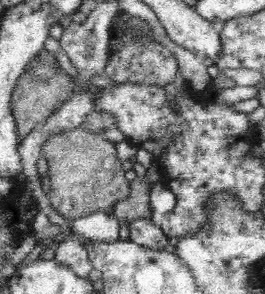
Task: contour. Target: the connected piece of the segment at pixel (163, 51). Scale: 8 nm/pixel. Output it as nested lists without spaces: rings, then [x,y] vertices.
[[[127,33],[126,37],[118,36],[117,46],[114,48],[115,54],[108,60],[103,75],[112,79],[116,84],[131,83],[163,87],[165,84],[173,82],[179,68],[173,53],[160,43],[157,43],[156,46],[151,44],[151,48],[149,48],[149,43],[135,43],[129,36],[131,33]]]

